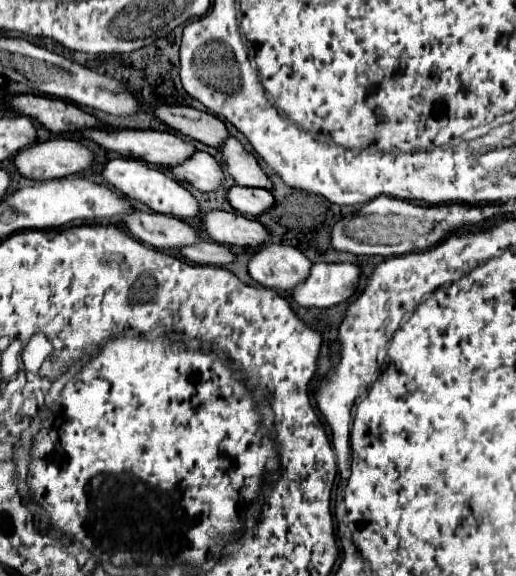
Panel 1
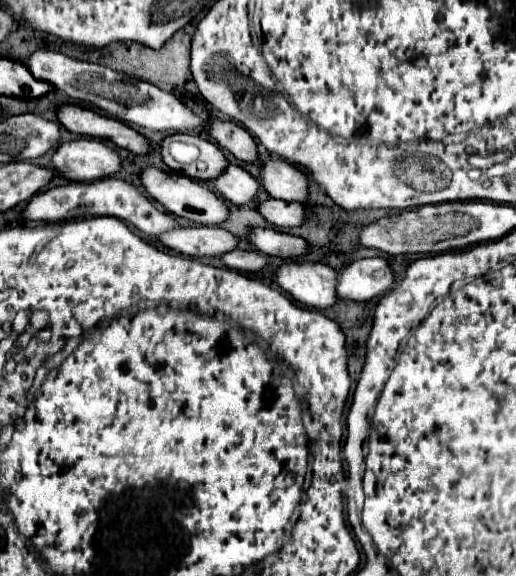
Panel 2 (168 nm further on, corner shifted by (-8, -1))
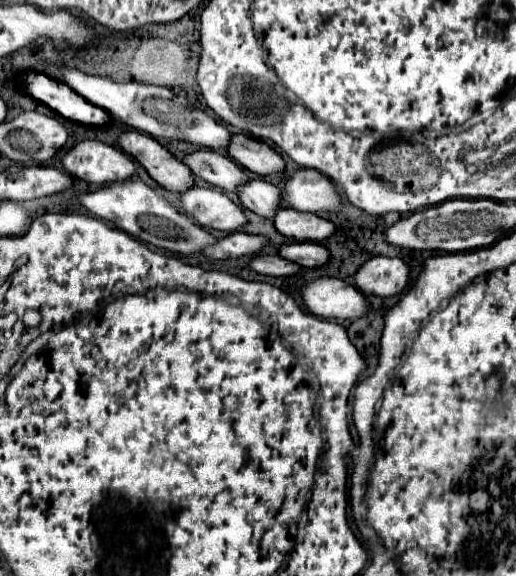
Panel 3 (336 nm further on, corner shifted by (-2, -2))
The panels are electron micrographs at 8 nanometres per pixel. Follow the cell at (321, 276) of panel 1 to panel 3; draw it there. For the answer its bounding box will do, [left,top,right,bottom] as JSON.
[354,257,408,297]

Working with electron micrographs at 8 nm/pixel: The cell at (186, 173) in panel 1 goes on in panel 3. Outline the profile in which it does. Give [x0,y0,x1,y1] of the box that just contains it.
[236,179,282,219]

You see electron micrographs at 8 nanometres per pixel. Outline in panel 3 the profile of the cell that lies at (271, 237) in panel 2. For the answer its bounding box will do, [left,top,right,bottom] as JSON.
[278,241,328,267]

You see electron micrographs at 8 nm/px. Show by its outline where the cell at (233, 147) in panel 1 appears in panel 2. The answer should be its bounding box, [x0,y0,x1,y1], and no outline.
[262,160,310,202]

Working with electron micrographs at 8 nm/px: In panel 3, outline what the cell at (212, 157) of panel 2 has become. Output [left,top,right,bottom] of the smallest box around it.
[180,149,248,193]

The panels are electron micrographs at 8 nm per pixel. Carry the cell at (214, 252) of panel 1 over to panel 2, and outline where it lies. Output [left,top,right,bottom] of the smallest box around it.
[220,250,270,272]

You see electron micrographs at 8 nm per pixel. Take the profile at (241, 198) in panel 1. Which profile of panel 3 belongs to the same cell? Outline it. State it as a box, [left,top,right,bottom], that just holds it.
[272,207,334,241]

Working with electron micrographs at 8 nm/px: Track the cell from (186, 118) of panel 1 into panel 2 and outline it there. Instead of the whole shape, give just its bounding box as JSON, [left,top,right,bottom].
[210,120,258,162]

